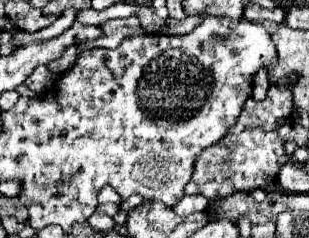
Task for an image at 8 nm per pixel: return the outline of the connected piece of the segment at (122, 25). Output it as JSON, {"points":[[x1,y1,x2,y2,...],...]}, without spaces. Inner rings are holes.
{"points":[[127,17,127,19,109,19,103,25,99,25,103,35,101,41,107,41,107,47,117,47,125,37,129,35,141,35,139,31,139,21,137,17]]}

